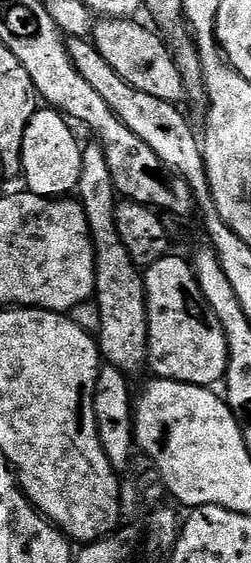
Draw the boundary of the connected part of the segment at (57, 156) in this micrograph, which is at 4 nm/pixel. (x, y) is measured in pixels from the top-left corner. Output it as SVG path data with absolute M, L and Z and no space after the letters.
M42 109L29 116L21 128L22 134L22 159L20 155L20 167L22 163L22 179L26 182L25 190L32 195L41 195L44 199L56 199L69 196L78 191L78 182L82 176L83 148L78 147L78 139L74 136L75 128L59 112L53 109Z

